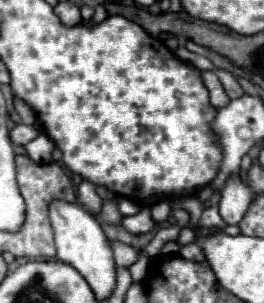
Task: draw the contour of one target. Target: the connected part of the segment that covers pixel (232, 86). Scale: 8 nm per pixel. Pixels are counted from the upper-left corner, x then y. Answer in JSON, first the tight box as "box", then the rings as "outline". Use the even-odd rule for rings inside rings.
{"box":[215,70,243,98],"outline":[[[215,70],[215,74],[219,76],[225,92],[229,98],[241,98],[243,96],[243,88],[239,86],[239,82],[233,78],[233,74],[229,74],[227,70]]]}

